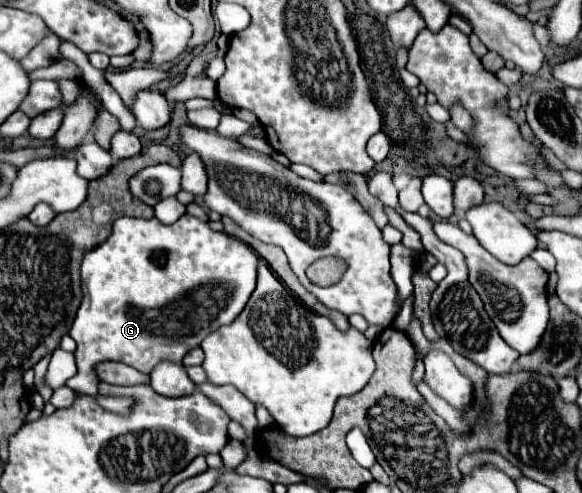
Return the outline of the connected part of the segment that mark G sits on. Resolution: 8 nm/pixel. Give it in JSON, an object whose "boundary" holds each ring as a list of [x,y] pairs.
{"boundary":[[[183,214],[175,224],[169,224],[169,226],[161,224],[157,218],[151,218],[151,220],[145,220],[145,218],[129,218],[129,216],[117,218],[117,220],[113,222],[113,232],[111,232],[111,236],[109,236],[103,244],[99,244],[97,248],[89,250],[89,252],[83,256],[83,262],[81,262],[81,289],[83,298],[81,300],[81,306],[79,306],[79,310],[77,310],[77,318],[75,318],[75,322],[73,322],[71,330],[69,330],[69,336],[77,342],[75,358],[77,358],[77,368],[79,368],[79,372],[67,382],[67,386],[73,388],[75,392],[93,396],[103,408],[107,408],[107,410],[111,410],[111,412],[129,414],[131,412],[131,406],[133,406],[133,400],[118,400],[119,398],[108,399],[108,397],[101,396],[98,393],[100,380],[96,375],[95,366],[97,366],[99,362],[115,360],[115,362],[125,362],[125,364],[137,368],[137,370],[143,372],[143,374],[149,374],[149,372],[151,372],[159,362],[163,362],[163,360],[175,362],[175,364],[183,364],[183,356],[185,356],[189,350],[197,348],[197,346],[203,342],[203,338],[205,338],[207,334],[211,334],[211,332],[217,330],[219,326],[231,324],[231,322],[241,314],[241,310],[245,308],[249,296],[251,296],[253,290],[255,290],[257,262],[259,262],[259,258],[257,258],[257,254],[255,254],[255,250],[253,250],[251,246],[247,246],[247,244],[241,242],[239,238],[233,238],[233,236],[229,236],[229,234],[225,234],[225,232],[215,232],[215,230],[211,230],[207,222],[203,222],[203,220],[199,220],[199,218],[191,216],[191,214]]]}

